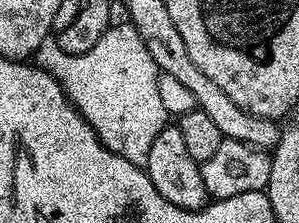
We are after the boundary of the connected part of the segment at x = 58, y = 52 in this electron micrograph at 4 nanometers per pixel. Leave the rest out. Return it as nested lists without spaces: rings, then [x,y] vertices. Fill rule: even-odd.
[[[124,20],[110,25],[109,29],[95,40],[95,44],[82,54],[68,54],[59,48],[56,38],[50,36],[43,40],[43,44],[36,52],[35,62],[47,73],[53,74],[55,80],[65,89],[65,94],[91,124],[97,133],[97,139],[111,152],[123,156],[123,160],[131,160],[131,164],[144,168],[147,164],[147,155],[151,153],[151,143],[163,128],[170,125],[171,115],[163,108],[162,97],[159,96],[159,71],[155,60],[151,60],[151,52],[143,45],[143,39],[133,27],[132,21]]]

